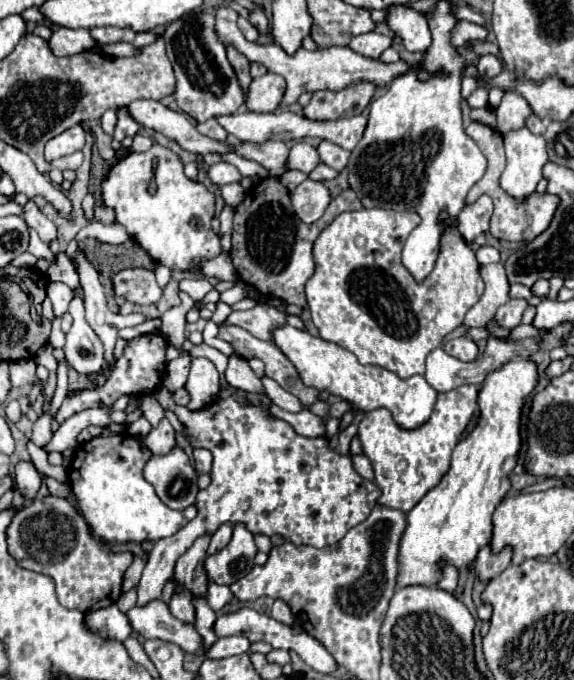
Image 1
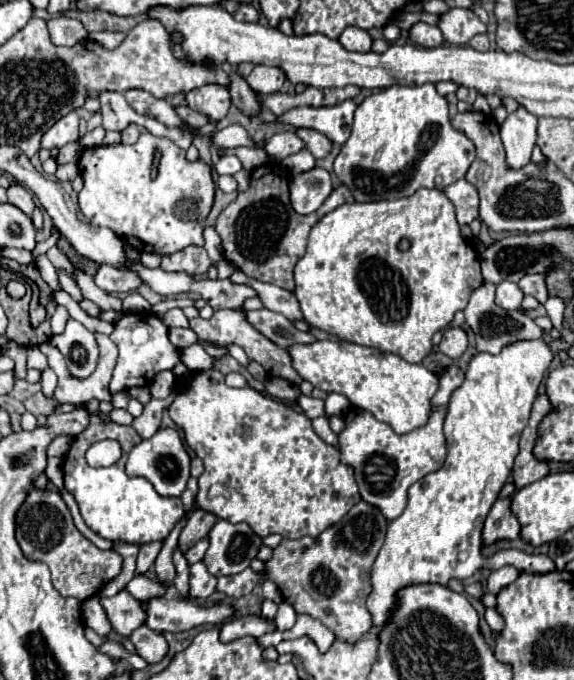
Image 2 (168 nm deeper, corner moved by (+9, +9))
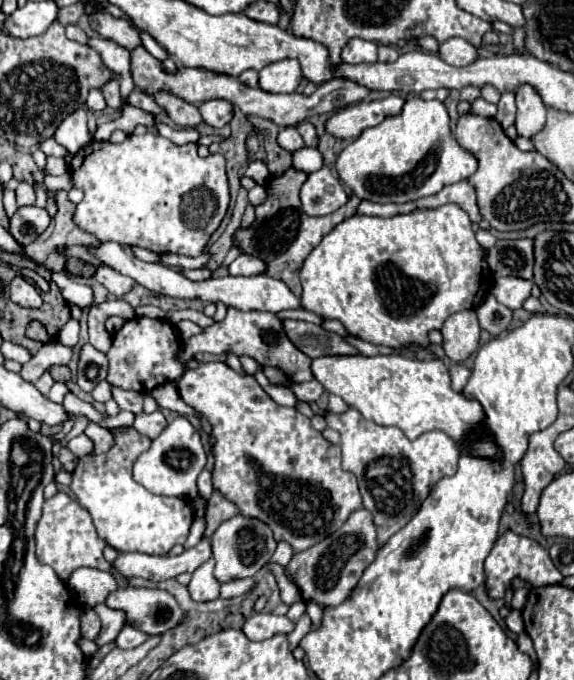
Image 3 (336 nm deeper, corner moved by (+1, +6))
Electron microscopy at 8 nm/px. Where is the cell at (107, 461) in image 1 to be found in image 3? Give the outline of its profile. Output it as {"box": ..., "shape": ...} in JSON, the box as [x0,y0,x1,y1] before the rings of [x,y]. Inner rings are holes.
{"box":[71,427,193,555],"shape":[[[133,427],[115,433],[115,447],[103,455],[89,453],[79,459],[73,473],[71,491],[81,507],[85,507],[95,523],[99,537],[117,551],[137,551],[147,555],[167,555],[173,545],[185,543],[193,523],[193,507],[181,497],[163,497],[149,493],[131,477],[133,463],[139,453],[147,451],[151,439]]]}

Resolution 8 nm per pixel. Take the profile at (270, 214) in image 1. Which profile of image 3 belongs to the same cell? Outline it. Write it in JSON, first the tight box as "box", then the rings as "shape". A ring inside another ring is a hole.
{"box":[235,169,359,295],"shape":[[[287,169],[281,177],[271,179],[267,185],[267,201],[261,203],[255,213],[255,223],[249,229],[239,229],[235,235],[235,245],[243,249],[243,253],[257,255],[267,263],[267,275],[273,279],[283,281],[295,295],[301,295],[301,283],[299,283],[299,269],[305,261],[305,257],[313,251],[313,247],[319,245],[319,241],[341,221],[347,217],[355,215],[359,201],[351,197],[347,205],[343,205],[339,211],[325,215],[325,217],[309,217],[301,213],[301,203],[299,203],[299,189],[303,181],[307,179],[307,173],[297,171],[297,169]]]}

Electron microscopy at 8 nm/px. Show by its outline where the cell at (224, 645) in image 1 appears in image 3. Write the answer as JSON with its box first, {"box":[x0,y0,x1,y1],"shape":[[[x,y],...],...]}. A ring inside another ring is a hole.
{"box":[243,613,295,641],"shape":[[[257,613],[257,615],[253,615],[251,619],[245,621],[243,633],[251,641],[263,641],[263,639],[269,639],[277,633],[289,635],[293,627],[295,627],[295,623],[287,617],[279,617],[279,615],[273,615],[273,613],[269,613],[269,615],[267,613]]]}

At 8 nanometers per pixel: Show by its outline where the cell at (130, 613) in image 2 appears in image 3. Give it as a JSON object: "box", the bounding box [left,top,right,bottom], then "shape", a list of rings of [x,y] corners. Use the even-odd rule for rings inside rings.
{"box":[93,603,125,647],"shape":[[[97,603],[93,607],[93,611],[101,617],[103,621],[103,627],[101,627],[101,633],[97,635],[95,643],[97,647],[103,647],[111,641],[115,641],[117,633],[121,631],[121,627],[125,625],[125,613],[123,611],[115,611],[115,609],[109,609],[105,603]]]}

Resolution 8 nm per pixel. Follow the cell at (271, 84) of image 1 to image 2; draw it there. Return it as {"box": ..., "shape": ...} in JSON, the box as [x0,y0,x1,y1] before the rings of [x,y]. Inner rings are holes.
{"box":[247,66,285,94],"shape":[[[255,66],[253,72],[247,76],[247,84],[255,94],[273,94],[285,82],[285,74],[273,66]]]}

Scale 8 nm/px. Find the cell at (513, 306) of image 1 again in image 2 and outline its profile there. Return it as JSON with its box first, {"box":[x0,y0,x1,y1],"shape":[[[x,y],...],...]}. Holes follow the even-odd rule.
{"box":[495,282,523,310],"shape":[[[501,282],[497,286],[497,296],[495,296],[495,304],[503,310],[517,310],[521,306],[523,300],[523,292],[515,282]]]}

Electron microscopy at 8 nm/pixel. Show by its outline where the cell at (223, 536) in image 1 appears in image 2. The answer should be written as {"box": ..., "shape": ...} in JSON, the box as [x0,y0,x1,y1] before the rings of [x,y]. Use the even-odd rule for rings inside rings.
{"box":[185,538,209,564],"shape":[[[203,538],[203,540],[199,540],[195,546],[191,546],[191,548],[189,548],[189,552],[185,554],[187,562],[189,562],[189,564],[195,564],[195,562],[203,560],[207,546],[209,546],[209,540],[207,540],[207,538]]]}

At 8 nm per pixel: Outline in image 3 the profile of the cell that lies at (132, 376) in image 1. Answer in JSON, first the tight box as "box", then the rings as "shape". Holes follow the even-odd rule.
{"box":[107,317,185,393],"shape":[[[135,317],[127,321],[123,329],[113,335],[113,347],[107,351],[107,359],[109,359],[107,381],[119,389],[151,393],[155,387],[167,381],[175,381],[185,373],[183,363],[175,359],[179,345],[181,345],[181,339],[169,321]]]}

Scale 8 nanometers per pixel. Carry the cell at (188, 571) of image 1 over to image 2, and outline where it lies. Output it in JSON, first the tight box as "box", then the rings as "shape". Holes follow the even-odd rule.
{"box":[179,510,217,554],"shape":[[[195,510],[189,516],[185,528],[179,534],[179,548],[181,548],[181,552],[185,554],[195,542],[199,542],[203,536],[207,536],[215,522],[217,522],[217,516],[213,516],[209,512],[203,512],[203,510]]]}

